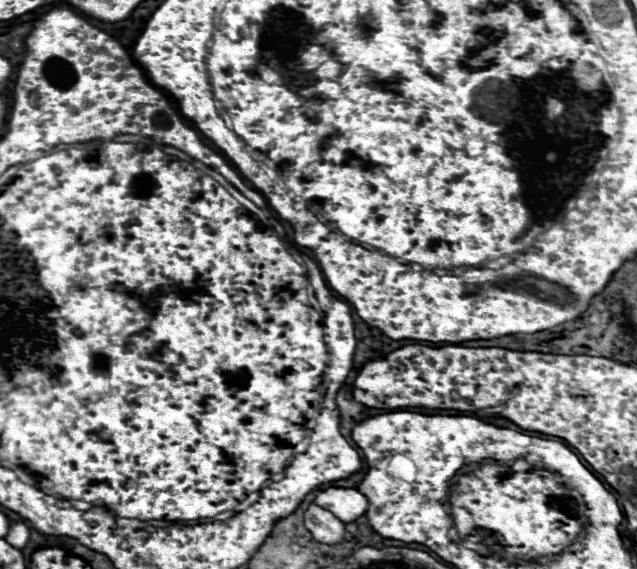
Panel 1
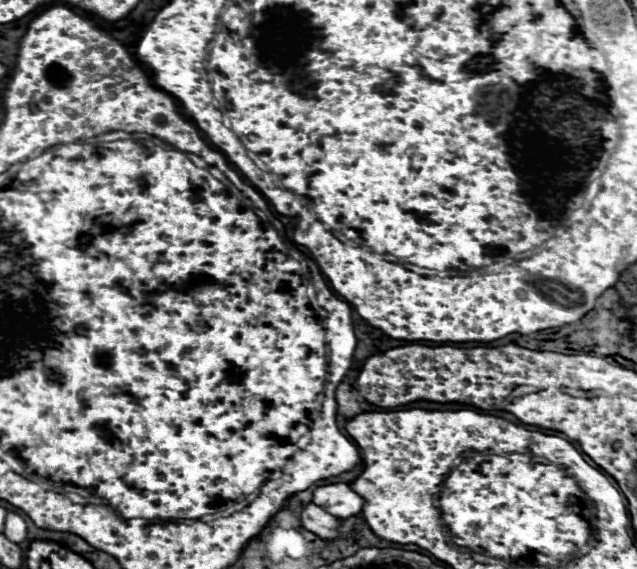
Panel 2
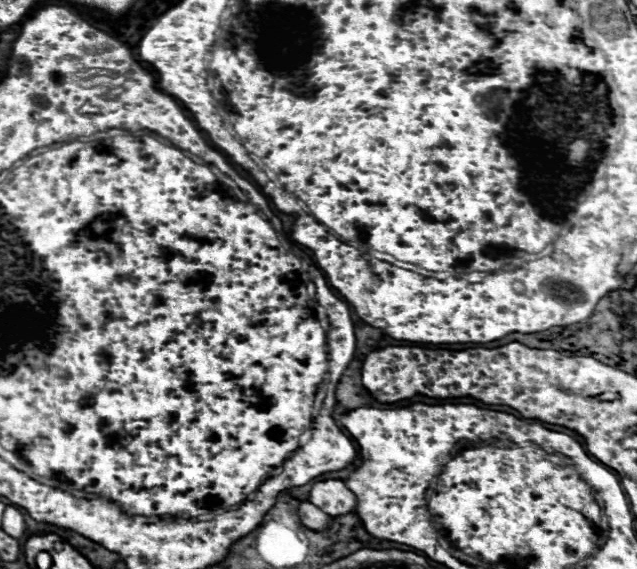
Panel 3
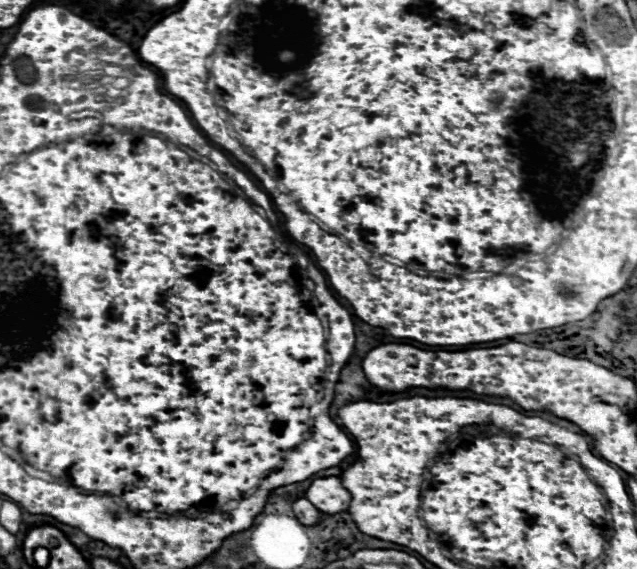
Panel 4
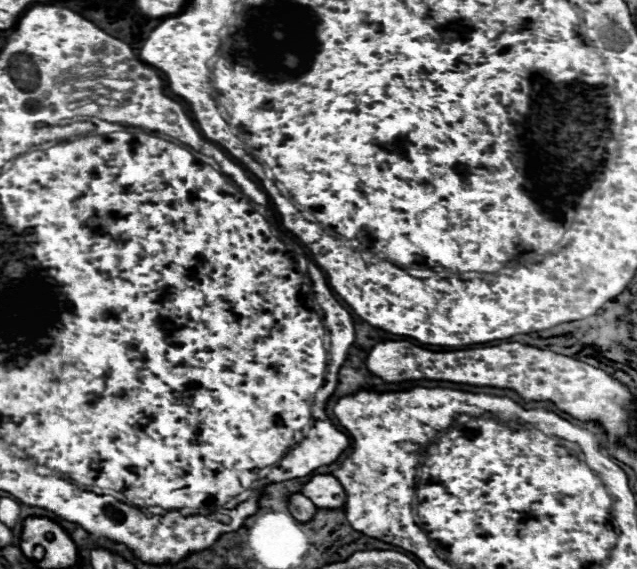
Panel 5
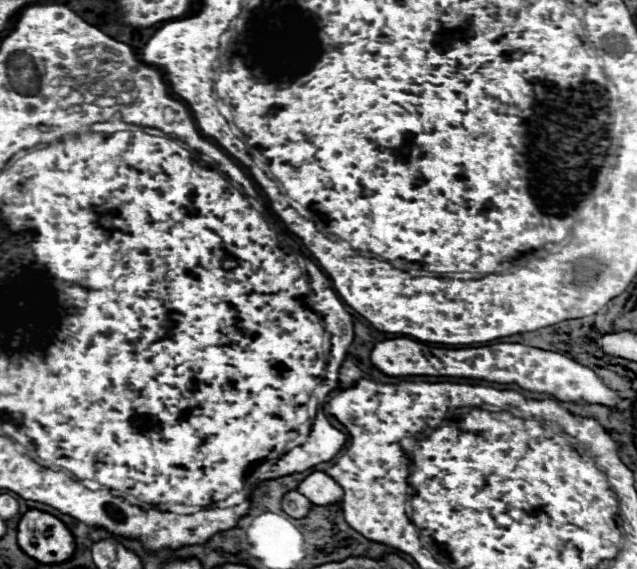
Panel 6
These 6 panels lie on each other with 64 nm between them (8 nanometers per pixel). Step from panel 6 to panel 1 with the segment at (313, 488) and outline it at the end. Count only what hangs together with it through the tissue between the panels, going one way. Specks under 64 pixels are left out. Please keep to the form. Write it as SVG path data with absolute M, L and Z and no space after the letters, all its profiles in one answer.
M326 488L316 494L318 506L330 510L342 522L354 522L368 510L368 500L354 488Z

